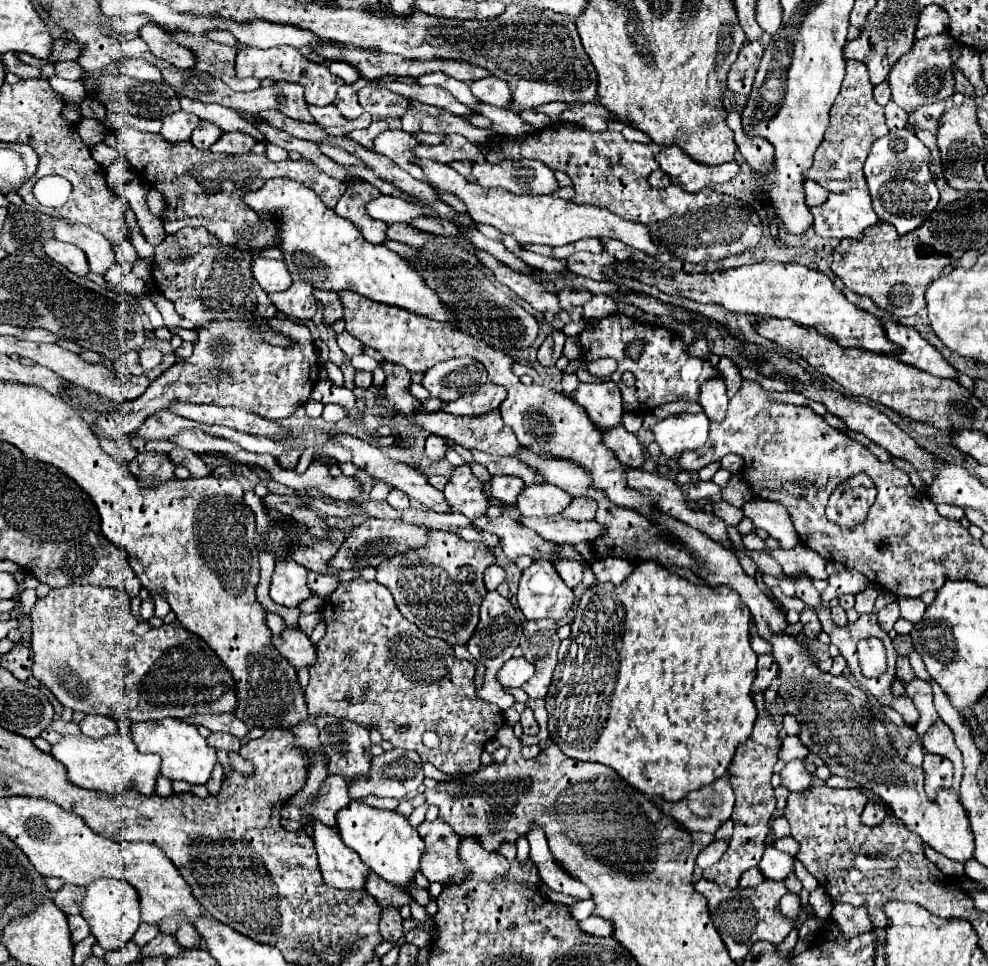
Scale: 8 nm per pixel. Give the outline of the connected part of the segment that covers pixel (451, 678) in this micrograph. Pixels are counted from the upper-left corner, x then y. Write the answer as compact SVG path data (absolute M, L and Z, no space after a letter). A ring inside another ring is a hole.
M355 578L355 580L349 580L349 582L341 582L337 586L337 590L329 596L329 600L325 600L323 604L323 614L325 614L325 620L327 620L327 632L323 636L323 640L317 644L317 662L315 666L311 666L309 670L309 686L305 688L305 702L307 702L307 708L309 708L309 716L317 718L321 714L329 714L329 716L337 716L337 718L347 718L351 722L357 722L359 726L371 730L379 730L383 740L389 740L395 748L405 748L405 750L415 750L421 754L421 758L425 762L431 762L437 770L441 772L447 772L447 774L455 774L455 772L463 772L463 774L471 774L471 772L477 772L481 768L481 762L479 762L479 756L487 744L487 740L491 740L495 736L495 732L505 724L505 718L503 718L503 712L495 706L495 704L489 704L489 702L483 702L475 696L475 672L477 672L477 666L469 660L459 660L455 658L453 654L453 648L447 644L447 642L441 642L439 638L429 638L423 630L419 630L415 624L411 624L401 612L399 608L395 606L395 600L391 596L391 592L381 586L379 582L367 582L363 578ZM397 726L407 726L407 732L405 734L397 734ZM427 730L433 730L439 738L441 738L441 744L437 748L425 748L423 742L421 742L421 736L427 732Z

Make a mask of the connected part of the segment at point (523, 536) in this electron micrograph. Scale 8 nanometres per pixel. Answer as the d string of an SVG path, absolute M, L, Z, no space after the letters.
M501 514L497 518L489 518L489 516L473 518L471 526L477 532L482 530L497 534L501 540L503 554L509 560L517 560L519 556L525 556L525 554L535 560L555 560L557 558L553 542L545 542L543 538L539 538L539 534L535 534L533 530L527 530L525 526L521 526L507 514Z

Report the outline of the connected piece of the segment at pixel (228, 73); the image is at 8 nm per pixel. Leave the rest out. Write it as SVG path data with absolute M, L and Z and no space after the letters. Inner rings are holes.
M167 28L167 32L181 44L185 44L187 48L191 48L197 54L197 64L195 68L199 68L201 72L209 72L215 78L223 80L229 88L233 90L253 90L259 88L259 80L257 78L237 78L235 76L235 54L237 50L231 46L223 46L217 44L209 38L201 38L197 34L185 34L185 32L173 32Z

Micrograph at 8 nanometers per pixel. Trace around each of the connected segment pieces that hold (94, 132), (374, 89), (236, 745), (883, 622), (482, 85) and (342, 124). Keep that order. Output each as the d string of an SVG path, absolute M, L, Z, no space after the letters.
M83 118L77 126L77 132L79 136L85 138L85 144L89 148L97 146L99 142L103 142L105 134L107 134L107 126L101 122L101 120L93 120L93 118Z
M365 86L359 90L359 104L375 118L391 118L403 116L407 112L409 100L401 94L393 94L385 86Z
M211 732L207 742L215 748L215 750L225 750L225 752L237 752L241 748L239 738L231 736L231 734L223 734L223 732Z
M893 602L893 604L885 606L883 610L879 610L879 612L877 612L879 626L881 626L885 632L889 632L889 630L893 628L893 624L897 622L897 618L899 618L899 616L901 616L901 614L899 614L899 606L897 606L897 602Z
M487 76L487 78L475 80L471 84L471 92L487 104L493 104L499 108L511 108L513 106L513 94L511 94L507 82L503 82L501 78Z
M333 102L327 106L311 106L311 116L315 118L317 124L321 124L327 130L327 134L333 134L333 136L345 136L353 130L367 128L371 124L369 114L361 114L361 118L355 118L355 120L343 118Z

